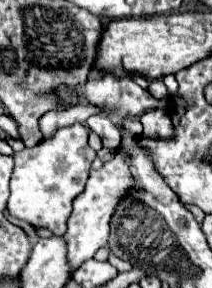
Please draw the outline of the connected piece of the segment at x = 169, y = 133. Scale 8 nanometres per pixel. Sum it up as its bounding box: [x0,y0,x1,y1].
[141,109,175,139]

